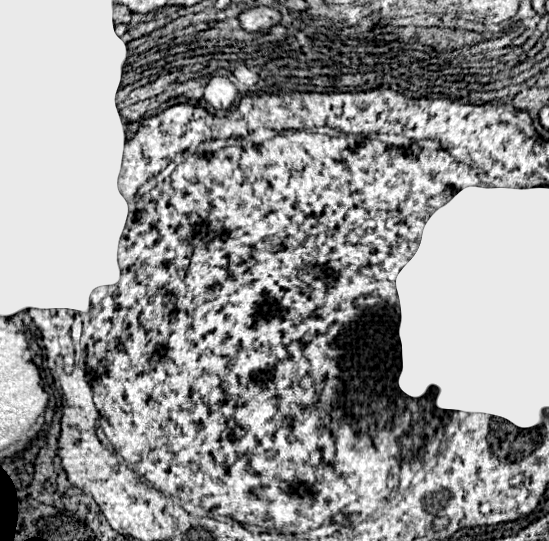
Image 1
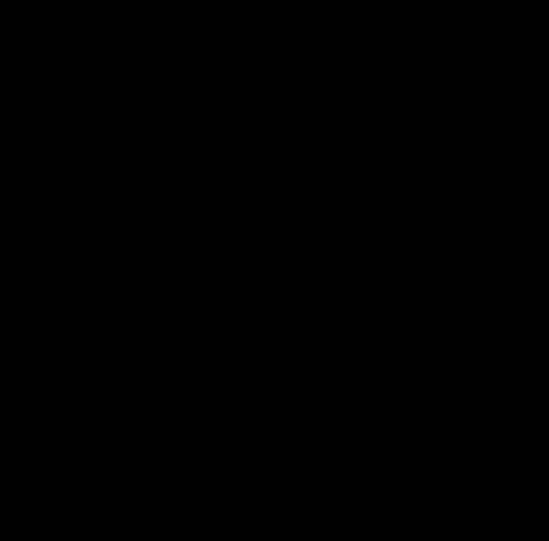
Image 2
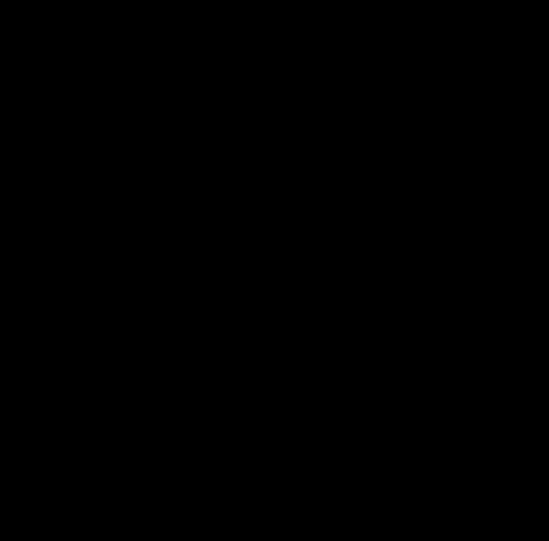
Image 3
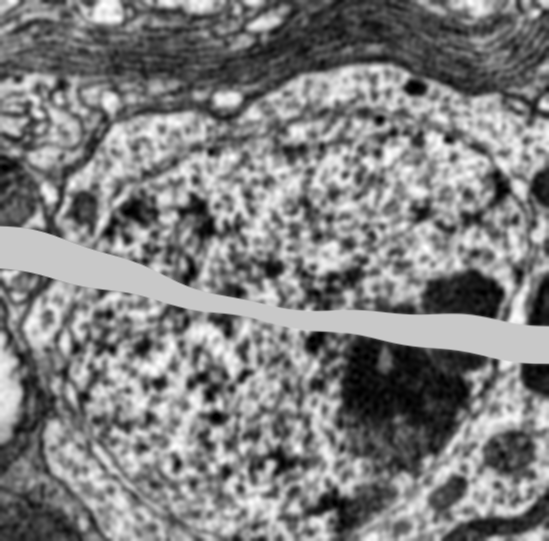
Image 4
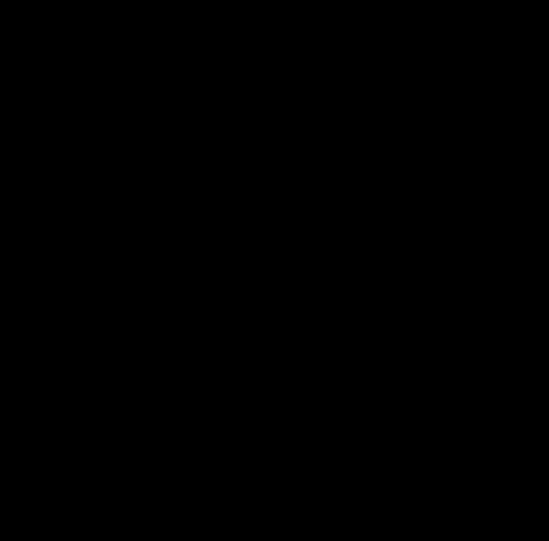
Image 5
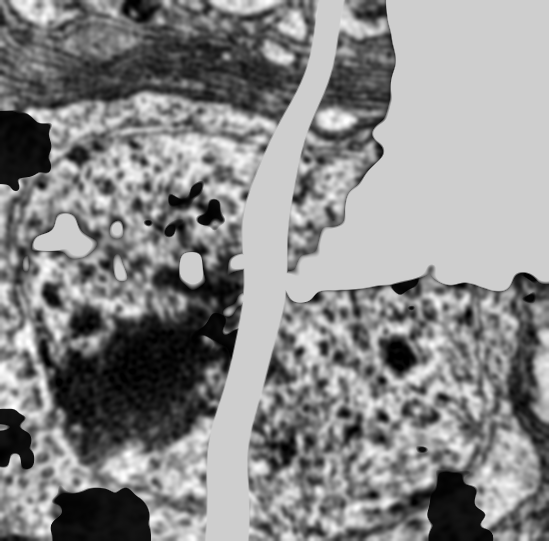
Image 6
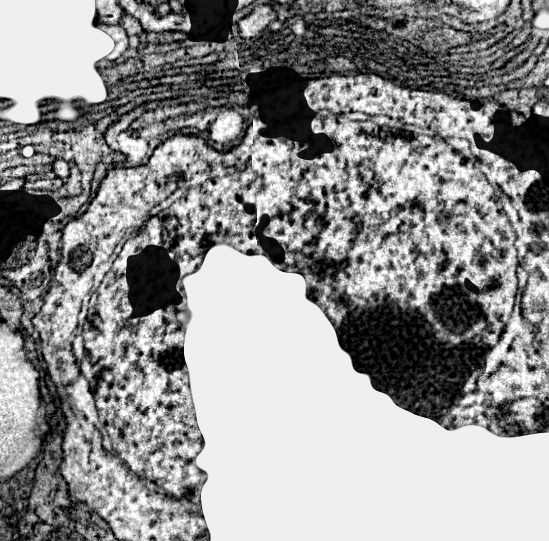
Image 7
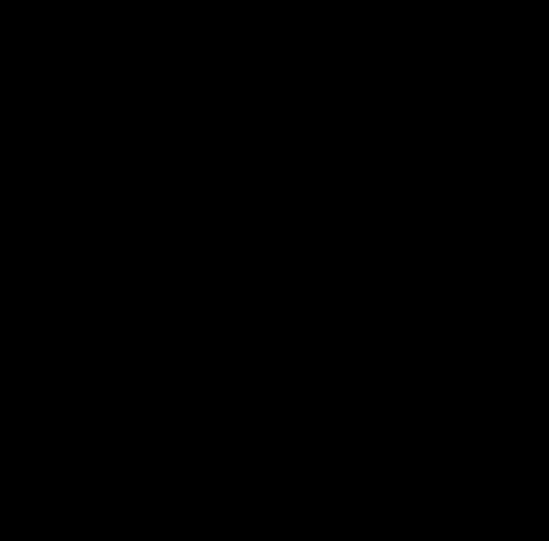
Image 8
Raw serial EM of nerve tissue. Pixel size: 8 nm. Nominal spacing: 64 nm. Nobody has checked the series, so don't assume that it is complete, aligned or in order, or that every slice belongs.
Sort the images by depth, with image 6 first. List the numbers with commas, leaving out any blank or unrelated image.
6, 7, 1, 4

